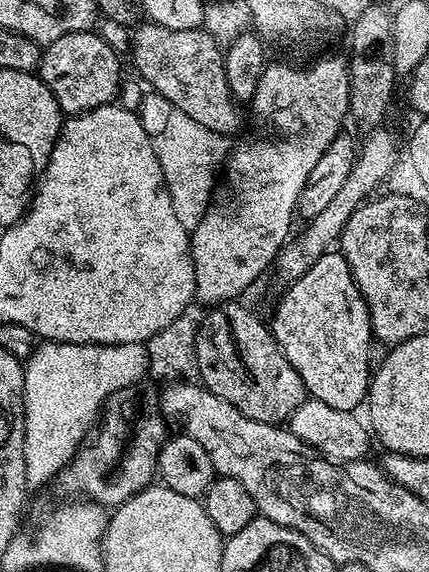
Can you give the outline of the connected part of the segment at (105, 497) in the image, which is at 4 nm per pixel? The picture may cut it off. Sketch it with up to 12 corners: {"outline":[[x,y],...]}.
{"outline":[[157,389],[108,395],[55,476],[63,499],[118,507],[156,480]]}

